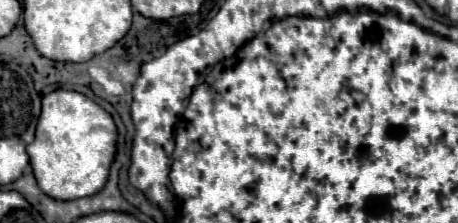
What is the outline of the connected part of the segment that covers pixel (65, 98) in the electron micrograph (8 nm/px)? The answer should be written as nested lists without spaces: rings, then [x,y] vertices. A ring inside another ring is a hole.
[[[56,89],[42,97],[36,139],[28,145],[30,165],[40,189],[52,199],[80,199],[104,187],[116,153],[116,125],[108,111],[82,93]]]

